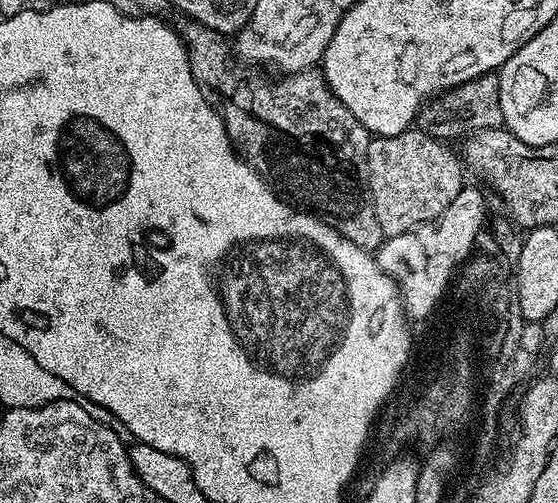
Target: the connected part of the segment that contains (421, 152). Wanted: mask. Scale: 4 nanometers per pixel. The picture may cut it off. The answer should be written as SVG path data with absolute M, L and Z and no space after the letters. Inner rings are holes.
M408 129L399 135L372 138L367 158L367 180L371 200L384 237L409 233L422 223L432 223L453 205L453 197L465 185L465 167L439 139L423 131Z

